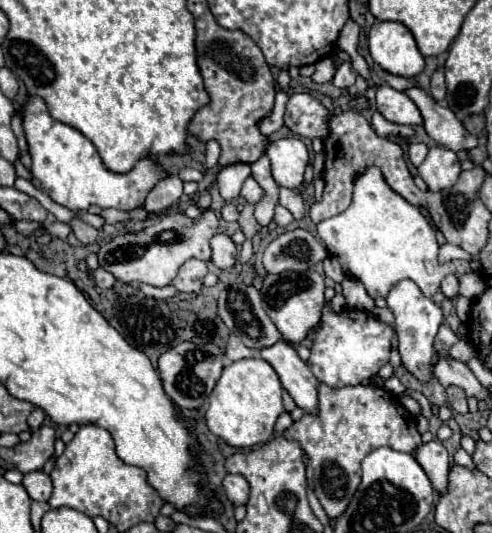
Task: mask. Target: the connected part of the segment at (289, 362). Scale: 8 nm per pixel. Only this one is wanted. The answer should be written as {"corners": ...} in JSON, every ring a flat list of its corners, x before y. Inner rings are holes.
{"corners":[[279,341,279,345,273,345,271,349,261,351,261,359,271,363,275,373,281,379,283,389,293,397,297,407,301,407,305,413,317,413,317,387,319,381,311,373,305,361,299,359,293,345,287,345,285,341]]}

